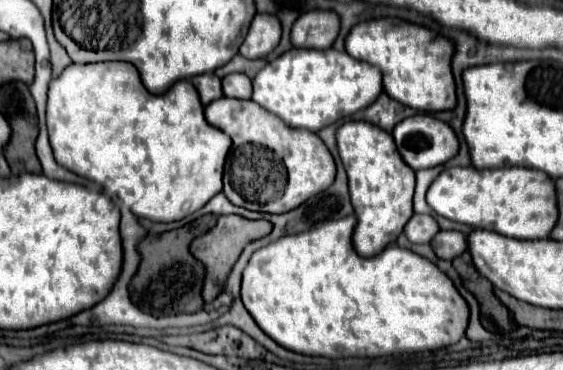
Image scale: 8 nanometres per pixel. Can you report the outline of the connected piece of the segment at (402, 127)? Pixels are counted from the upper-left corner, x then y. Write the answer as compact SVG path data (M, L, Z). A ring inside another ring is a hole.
M424 113L408 117L406 121L400 121L394 127L392 137L396 141L396 147L398 147L400 155L402 155L402 159L414 171L418 171L418 169L430 169L430 167L436 167L436 165L444 165L460 149L458 137L456 137L454 129L448 123L444 123L444 121L440 121L440 119L432 117L432 115L424 115Z

